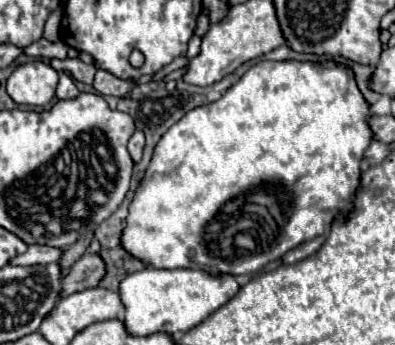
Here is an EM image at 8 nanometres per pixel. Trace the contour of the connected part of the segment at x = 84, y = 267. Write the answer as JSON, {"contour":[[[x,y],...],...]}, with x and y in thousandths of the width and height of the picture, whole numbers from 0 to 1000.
{"contour":[[[215,733],[175,786],[170,803],[159,803],[159,849],[154,855],[185,855],[195,843],[235,838],[246,820],[266,803],[266,757],[246,733]]]}

